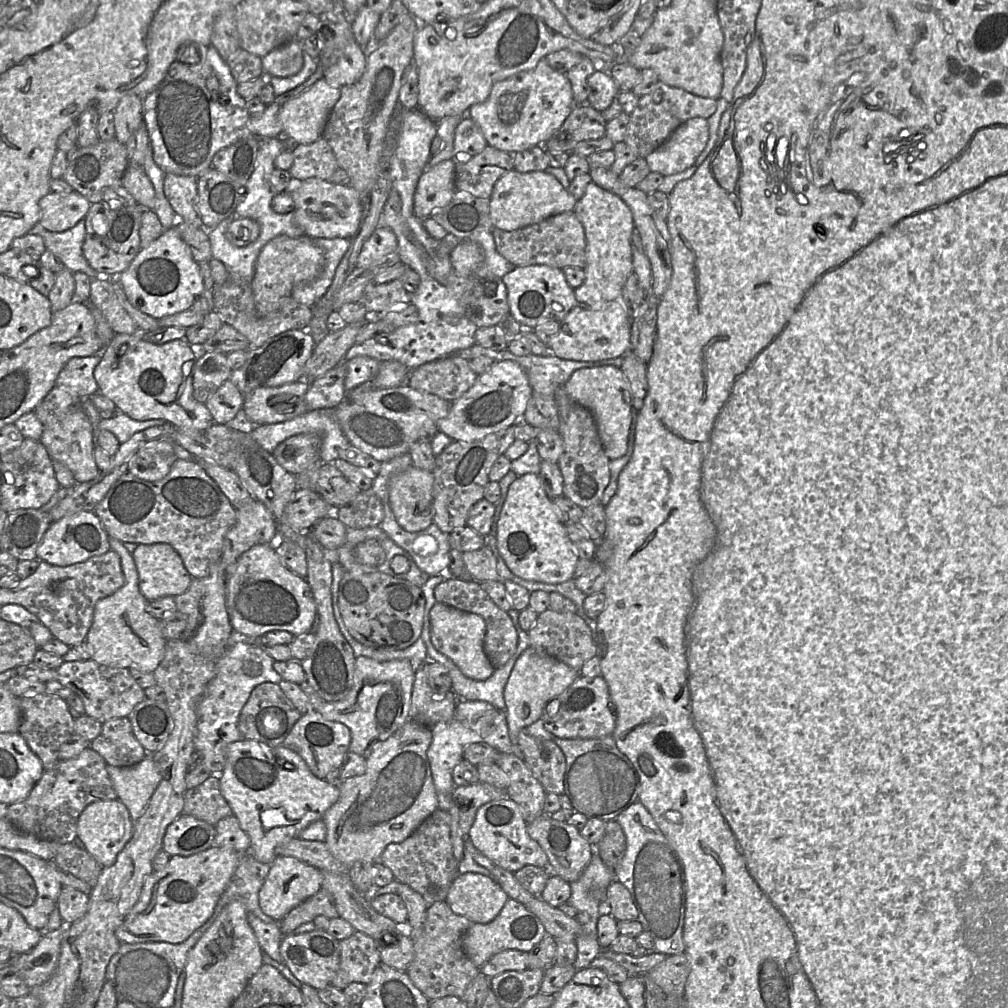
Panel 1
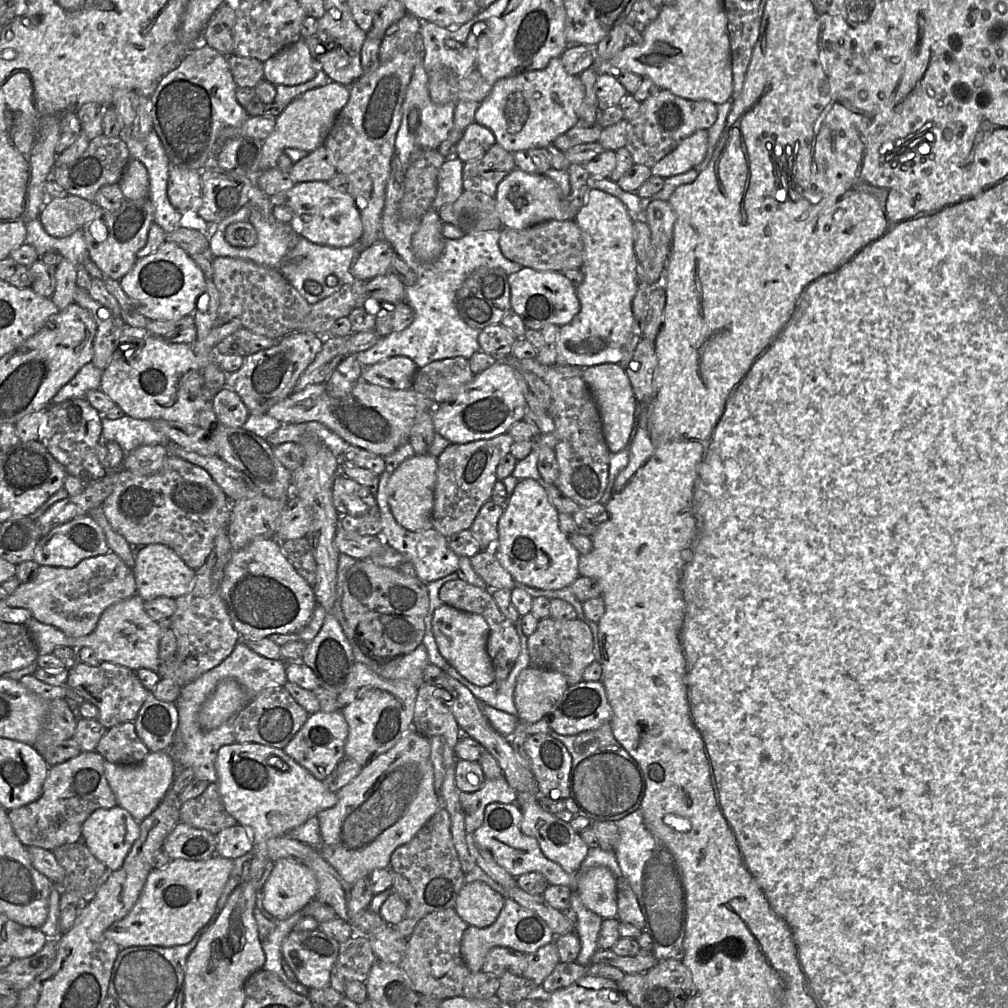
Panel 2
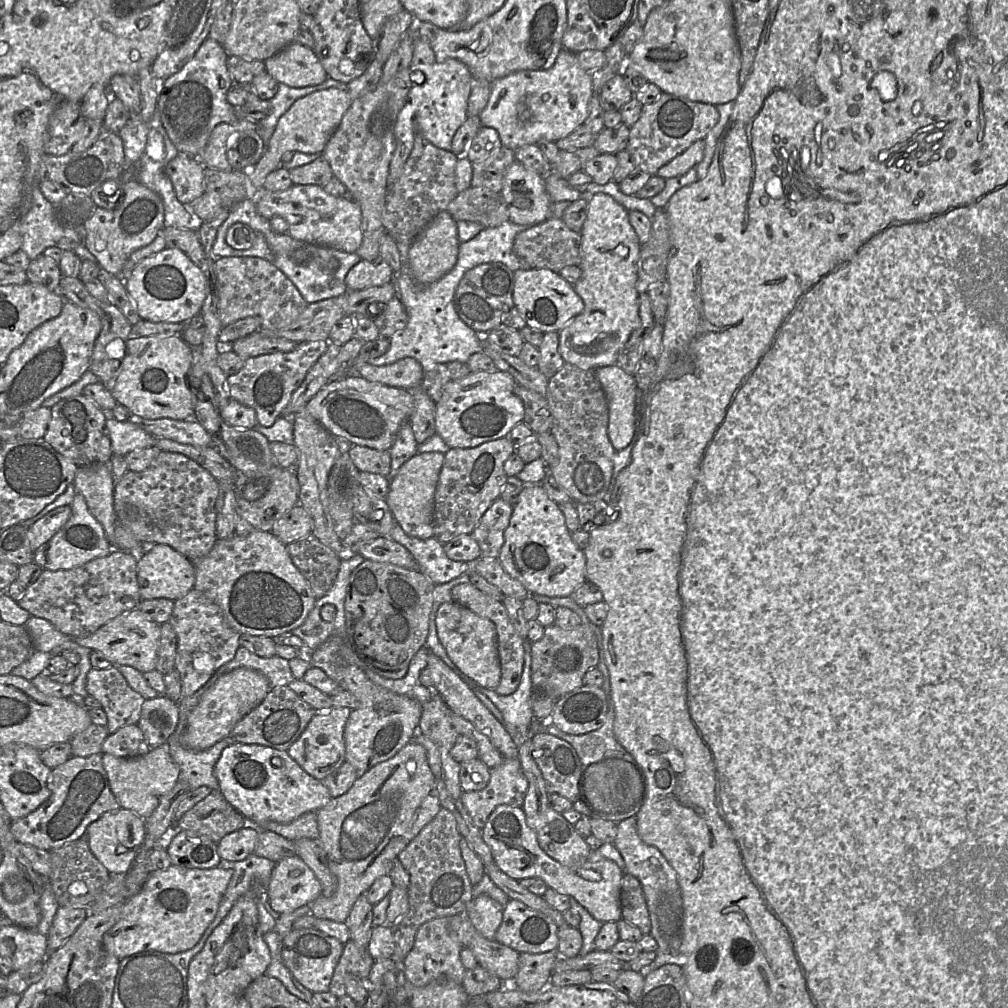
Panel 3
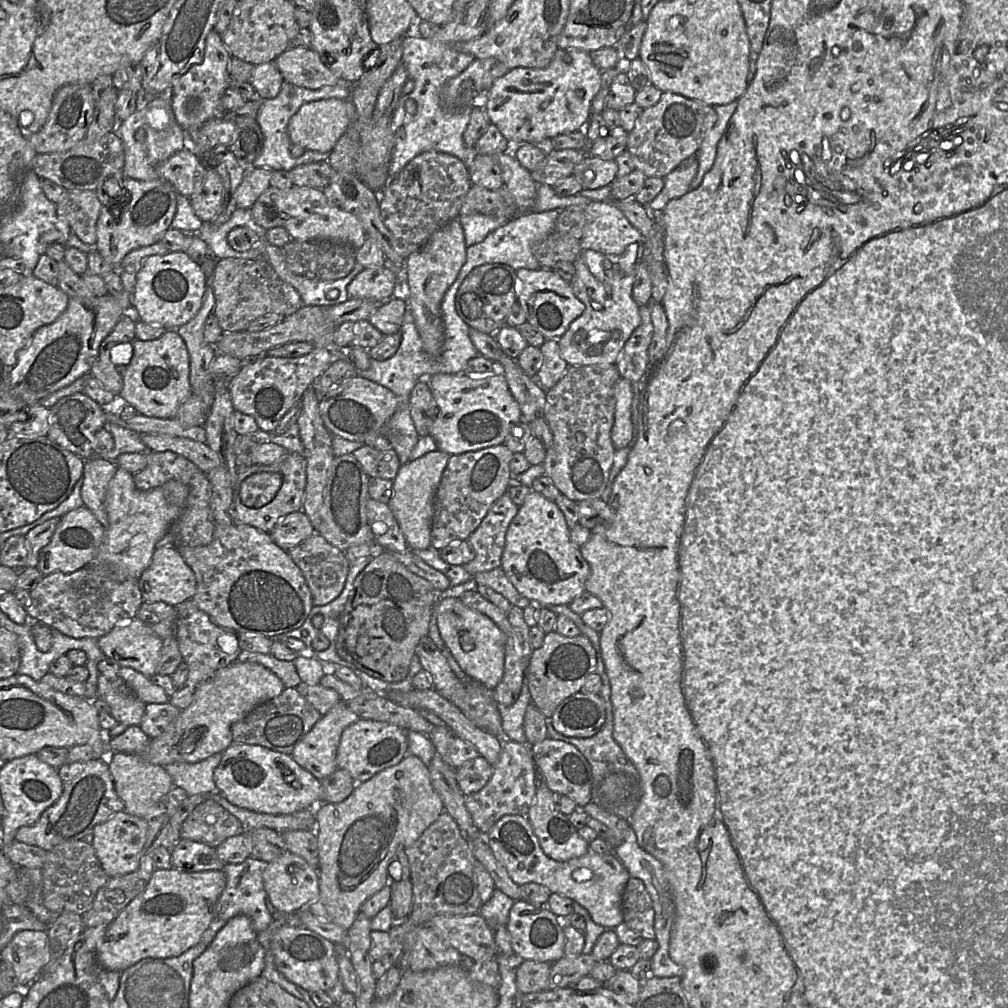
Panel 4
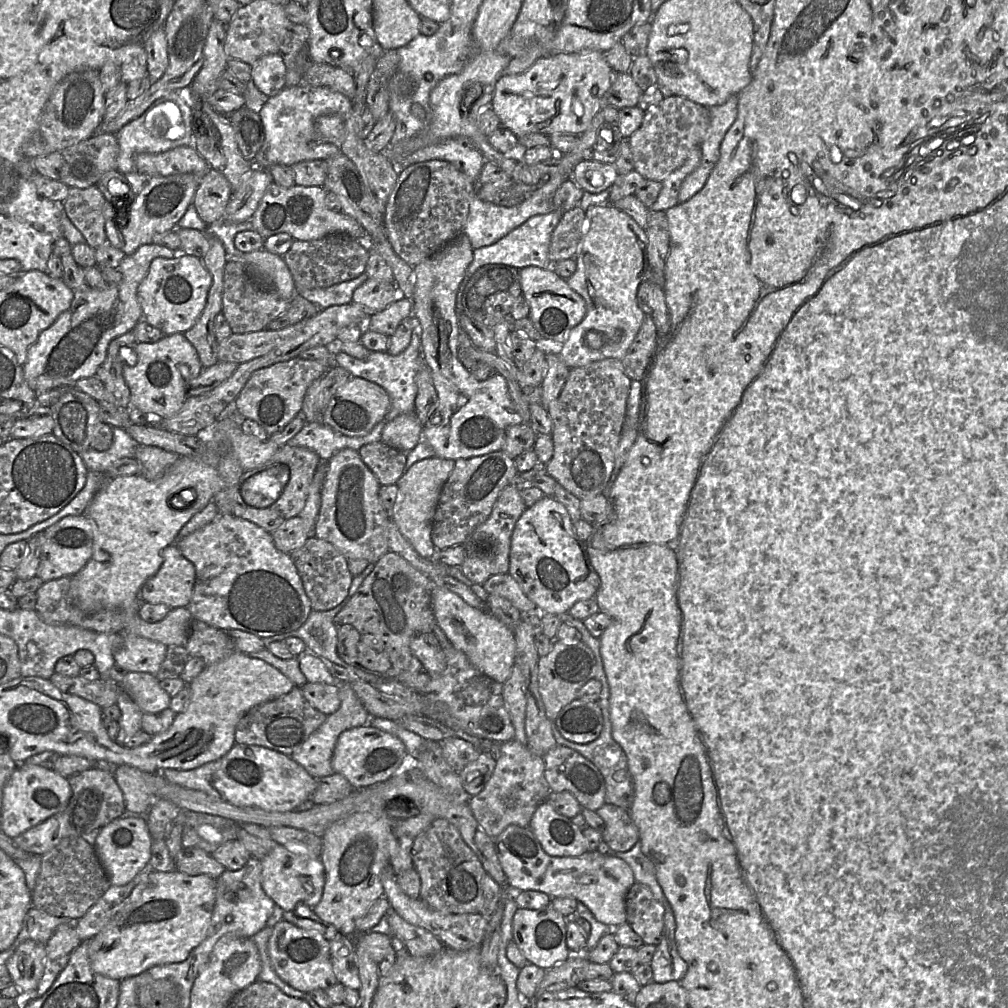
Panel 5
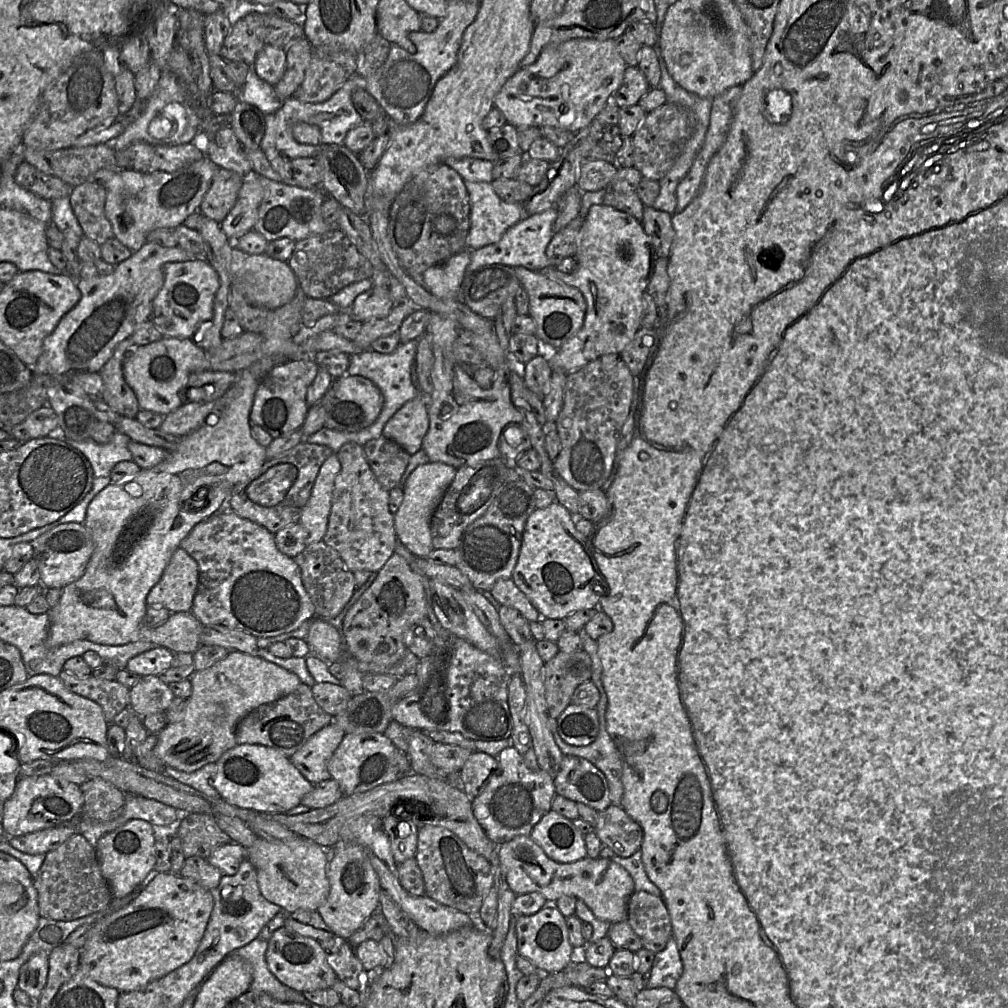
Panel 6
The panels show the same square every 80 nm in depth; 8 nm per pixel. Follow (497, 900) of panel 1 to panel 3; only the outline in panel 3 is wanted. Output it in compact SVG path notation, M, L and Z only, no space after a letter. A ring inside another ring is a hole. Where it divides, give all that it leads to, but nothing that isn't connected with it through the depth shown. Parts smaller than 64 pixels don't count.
M478 895L468 903L465 915L476 930L488 940L494 940L504 907L487 895Z

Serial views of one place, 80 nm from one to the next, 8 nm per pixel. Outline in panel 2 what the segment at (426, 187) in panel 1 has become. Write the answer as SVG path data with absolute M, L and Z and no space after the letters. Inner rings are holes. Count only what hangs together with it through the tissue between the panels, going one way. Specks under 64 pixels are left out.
M459 158L446 159L438 174L437 194L433 201L434 210L453 203L464 191L464 162Z

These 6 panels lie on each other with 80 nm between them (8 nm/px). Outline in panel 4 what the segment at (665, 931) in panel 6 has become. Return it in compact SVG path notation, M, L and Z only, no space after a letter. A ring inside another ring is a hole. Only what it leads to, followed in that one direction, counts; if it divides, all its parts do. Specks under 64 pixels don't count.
M630 877L622 895L622 913L626 925L643 939L655 939L655 912L651 897L639 878Z

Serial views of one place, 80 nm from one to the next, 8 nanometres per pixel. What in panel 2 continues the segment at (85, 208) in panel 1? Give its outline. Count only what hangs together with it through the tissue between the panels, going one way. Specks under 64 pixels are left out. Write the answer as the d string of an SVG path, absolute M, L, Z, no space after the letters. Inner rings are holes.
M68 194L63 198L47 198L39 219L45 231L54 237L66 237L84 226L94 203Z

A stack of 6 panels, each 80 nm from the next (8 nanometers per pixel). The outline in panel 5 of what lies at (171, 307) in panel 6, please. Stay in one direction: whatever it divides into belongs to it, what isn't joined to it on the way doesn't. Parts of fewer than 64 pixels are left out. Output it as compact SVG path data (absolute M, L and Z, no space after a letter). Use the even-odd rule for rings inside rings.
M179 253L174 258L155 258L137 292L142 320L164 335L184 334L195 325L203 312L211 284L209 271L197 257Z

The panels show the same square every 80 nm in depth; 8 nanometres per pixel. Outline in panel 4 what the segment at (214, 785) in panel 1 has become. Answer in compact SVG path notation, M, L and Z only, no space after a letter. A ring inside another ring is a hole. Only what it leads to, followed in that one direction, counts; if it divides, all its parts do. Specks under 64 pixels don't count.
M214 799L198 805L186 818L181 838L217 848L226 839L245 832L242 823Z

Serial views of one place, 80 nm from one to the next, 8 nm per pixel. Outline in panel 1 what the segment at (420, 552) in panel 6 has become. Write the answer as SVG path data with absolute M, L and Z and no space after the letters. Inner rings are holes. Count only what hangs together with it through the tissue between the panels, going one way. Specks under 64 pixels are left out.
M414 466L390 479L390 507L405 531L419 532L433 523L433 485L433 471Z

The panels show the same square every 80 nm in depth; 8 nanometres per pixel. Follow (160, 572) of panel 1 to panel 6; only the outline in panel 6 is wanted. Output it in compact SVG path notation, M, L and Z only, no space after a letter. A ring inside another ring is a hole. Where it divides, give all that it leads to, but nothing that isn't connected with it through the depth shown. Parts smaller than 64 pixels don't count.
M177 548L160 580L146 597L149 606L164 607L170 613L191 612L198 586L197 562L182 548Z

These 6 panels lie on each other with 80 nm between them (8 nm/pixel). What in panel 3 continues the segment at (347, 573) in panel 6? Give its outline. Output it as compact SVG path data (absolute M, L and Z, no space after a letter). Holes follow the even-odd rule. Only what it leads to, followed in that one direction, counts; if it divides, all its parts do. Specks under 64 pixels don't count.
M313 534L286 545L286 550L309 583L316 600L325 596L335 583L343 558Z

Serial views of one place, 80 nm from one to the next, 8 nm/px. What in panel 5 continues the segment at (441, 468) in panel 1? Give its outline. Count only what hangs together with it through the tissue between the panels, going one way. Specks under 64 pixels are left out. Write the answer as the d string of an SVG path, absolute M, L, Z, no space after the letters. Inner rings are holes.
M502 450L455 460L454 469L441 489L432 521L431 539L436 550L462 545L489 517L499 494L517 473L514 459Z

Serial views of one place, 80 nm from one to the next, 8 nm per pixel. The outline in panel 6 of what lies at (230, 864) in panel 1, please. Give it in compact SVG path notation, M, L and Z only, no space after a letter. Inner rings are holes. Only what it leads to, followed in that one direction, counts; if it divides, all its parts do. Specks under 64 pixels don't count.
M157 873L150 883L131 903L100 920L93 926L86 943L84 944L83 948L79 950L80 967L88 977L103 986L115 988L119 991L119 993L140 991L144 989L149 983L162 978L163 976L181 967L192 959L206 930L213 906L214 898L212 892L203 888L193 879L184 878L181 875L172 873Z

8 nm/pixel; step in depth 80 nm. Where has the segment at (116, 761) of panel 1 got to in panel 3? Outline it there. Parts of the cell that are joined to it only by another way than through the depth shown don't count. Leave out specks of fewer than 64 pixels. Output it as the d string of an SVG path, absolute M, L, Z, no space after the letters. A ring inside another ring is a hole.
M136 724L124 726L117 732L109 734L103 743L102 754L132 758L145 755L150 749L152 748Z

